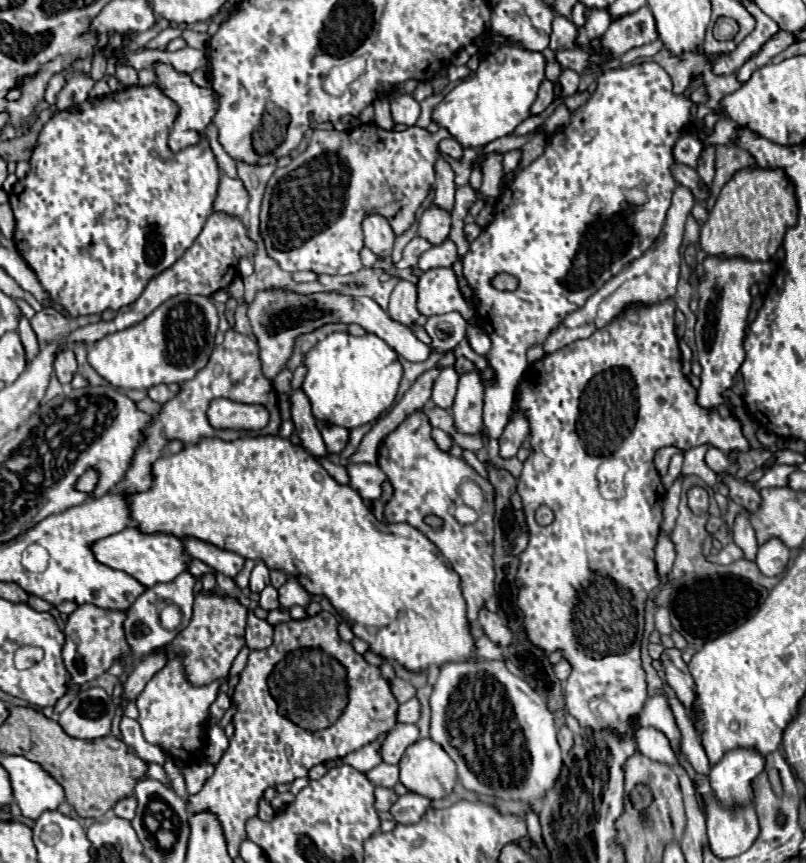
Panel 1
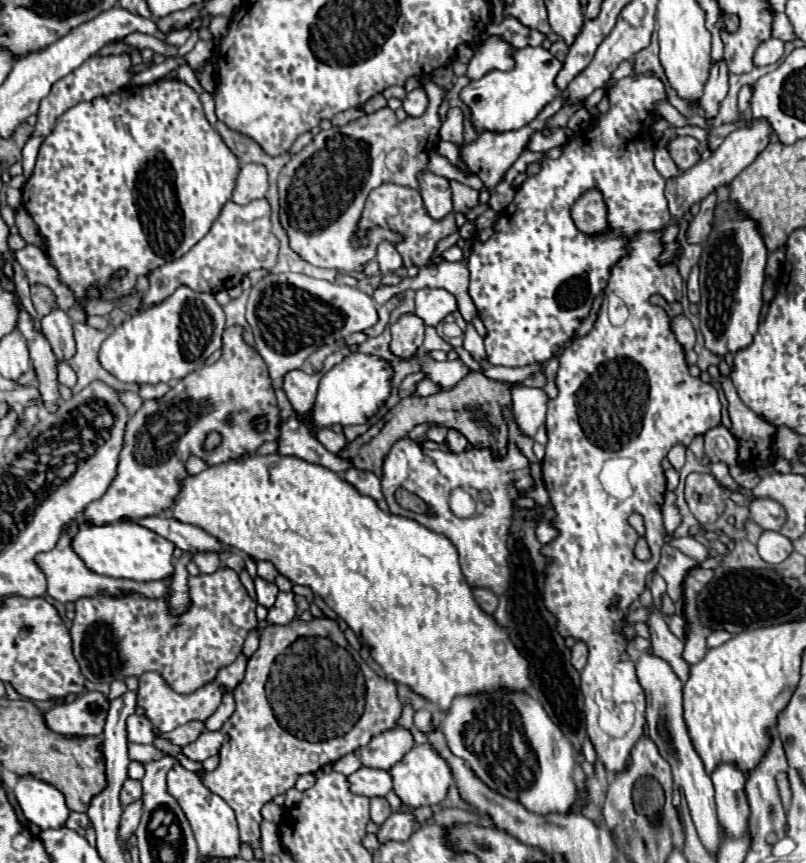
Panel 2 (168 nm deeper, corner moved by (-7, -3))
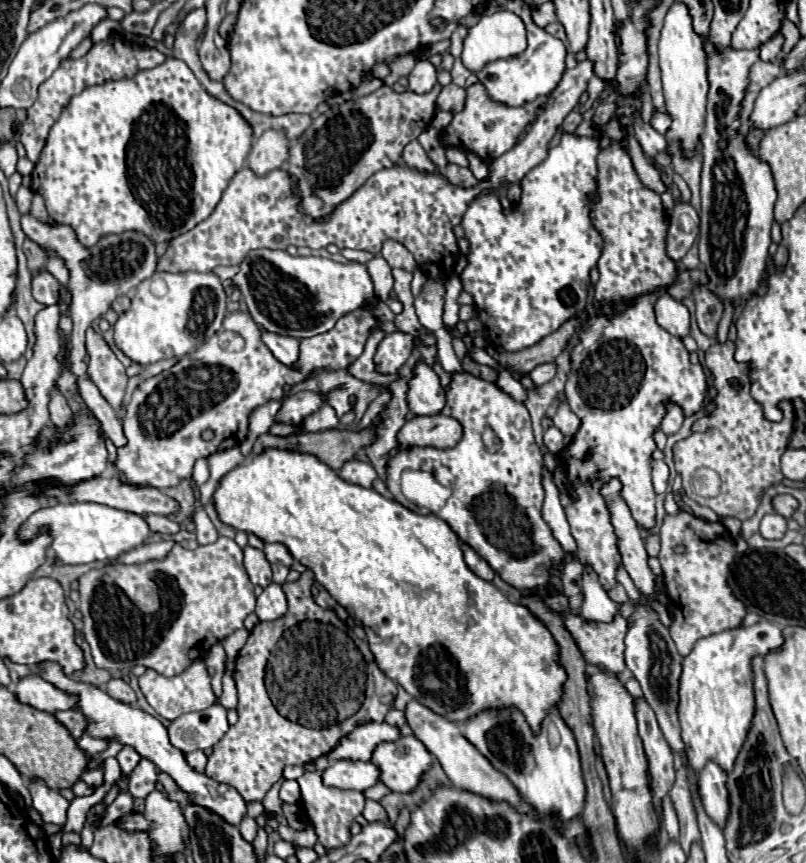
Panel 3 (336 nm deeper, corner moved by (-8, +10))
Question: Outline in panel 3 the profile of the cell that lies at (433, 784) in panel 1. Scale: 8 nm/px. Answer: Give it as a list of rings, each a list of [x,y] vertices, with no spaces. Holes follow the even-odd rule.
[[[402,736],[396,742],[384,742],[372,754],[372,762],[380,768],[380,780],[392,792],[412,792],[422,774],[432,768],[434,756],[416,736]]]

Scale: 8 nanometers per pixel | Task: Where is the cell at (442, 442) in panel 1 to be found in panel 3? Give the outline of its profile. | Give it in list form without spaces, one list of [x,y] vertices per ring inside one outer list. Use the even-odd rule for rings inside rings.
[[[418,364],[408,390],[410,412],[416,416],[436,416],[442,412],[444,404],[446,392],[442,390],[436,372],[426,364]]]

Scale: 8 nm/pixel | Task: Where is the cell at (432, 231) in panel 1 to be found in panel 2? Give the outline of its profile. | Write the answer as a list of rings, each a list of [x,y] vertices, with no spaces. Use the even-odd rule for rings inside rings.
[[[431,171],[419,173],[419,193],[423,197],[425,209],[433,219],[443,219],[453,211],[451,205],[451,189],[445,177],[433,175]]]

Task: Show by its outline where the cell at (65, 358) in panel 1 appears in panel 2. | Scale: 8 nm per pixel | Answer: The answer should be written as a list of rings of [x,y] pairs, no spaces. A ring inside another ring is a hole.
[[[55,307],[49,315],[45,315],[41,319],[41,329],[59,361],[67,361],[69,357],[75,355],[73,323],[63,309]]]

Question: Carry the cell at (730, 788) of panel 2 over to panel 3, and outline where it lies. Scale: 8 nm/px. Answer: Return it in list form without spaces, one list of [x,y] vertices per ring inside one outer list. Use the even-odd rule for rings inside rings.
[[[708,762],[700,772],[700,796],[704,800],[704,810],[720,828],[726,826],[728,814],[730,814],[730,794],[728,794],[728,774],[716,764]]]

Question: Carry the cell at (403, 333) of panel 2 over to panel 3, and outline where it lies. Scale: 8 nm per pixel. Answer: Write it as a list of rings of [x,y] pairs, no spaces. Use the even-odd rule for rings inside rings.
[[[394,330],[394,332],[386,334],[384,340],[378,344],[378,350],[374,356],[376,370],[382,374],[400,370],[404,366],[404,362],[408,360],[408,356],[412,354],[414,344],[416,344],[414,334],[406,334],[402,330]]]

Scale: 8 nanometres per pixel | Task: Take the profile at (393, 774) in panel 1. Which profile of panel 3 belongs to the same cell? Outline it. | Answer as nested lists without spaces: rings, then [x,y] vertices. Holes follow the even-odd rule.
[[[336,760],[324,772],[324,784],[344,790],[368,790],[380,780],[380,768],[372,762]]]

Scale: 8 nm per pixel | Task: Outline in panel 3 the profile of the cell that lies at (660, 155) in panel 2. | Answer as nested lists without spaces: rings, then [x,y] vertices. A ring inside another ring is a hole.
[[[636,124],[634,128],[636,128],[636,138],[648,158],[656,158],[656,154],[666,150],[666,144],[668,144],[666,138],[658,134],[650,124]]]

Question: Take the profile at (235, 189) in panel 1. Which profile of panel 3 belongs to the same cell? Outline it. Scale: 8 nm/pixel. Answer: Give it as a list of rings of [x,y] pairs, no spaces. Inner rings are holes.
[[[264,132],[252,144],[252,150],[248,154],[248,168],[256,176],[266,176],[268,172],[282,168],[286,158],[288,158],[288,140],[284,140],[280,132]]]

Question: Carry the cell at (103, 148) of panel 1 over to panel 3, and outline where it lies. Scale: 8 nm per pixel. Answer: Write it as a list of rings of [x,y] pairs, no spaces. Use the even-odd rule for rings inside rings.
[[[166,58],[166,62],[162,62],[160,66],[156,66],[152,70],[140,70],[136,76],[126,78],[126,80],[114,80],[114,82],[104,82],[100,86],[90,86],[90,88],[82,90],[80,94],[72,96],[72,100],[64,106],[58,122],[50,128],[50,134],[48,134],[46,146],[40,154],[40,160],[36,162],[36,166],[30,174],[30,178],[32,178],[30,190],[44,198],[48,214],[56,224],[66,224],[76,232],[76,238],[84,248],[92,248],[102,238],[102,234],[104,236],[122,234],[128,230],[142,232],[154,244],[158,244],[158,242],[172,240],[172,238],[192,230],[196,224],[200,224],[202,220],[206,220],[212,214],[212,210],[220,202],[220,196],[226,190],[232,176],[246,166],[250,146],[252,146],[252,130],[248,128],[248,124],[244,124],[244,118],[234,108],[220,104],[220,100],[212,100],[212,96],[208,96],[208,92],[204,92],[204,86],[196,80],[196,76],[192,76],[192,70],[182,60]]]

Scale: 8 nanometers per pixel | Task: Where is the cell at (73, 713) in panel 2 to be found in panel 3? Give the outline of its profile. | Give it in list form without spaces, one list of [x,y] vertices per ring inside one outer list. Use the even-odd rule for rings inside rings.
[[[26,676],[14,686],[14,694],[22,704],[28,704],[42,712],[58,712],[58,710],[74,710],[78,708],[78,696],[62,692],[54,684],[46,682],[40,676]]]

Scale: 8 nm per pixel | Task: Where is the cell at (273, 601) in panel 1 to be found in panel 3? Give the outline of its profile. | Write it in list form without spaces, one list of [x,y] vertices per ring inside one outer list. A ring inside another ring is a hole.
[[[246,546],[244,548],[244,566],[246,566],[246,572],[248,572],[252,584],[262,586],[262,588],[272,584],[272,568],[270,568],[268,560],[264,558],[262,550]]]

